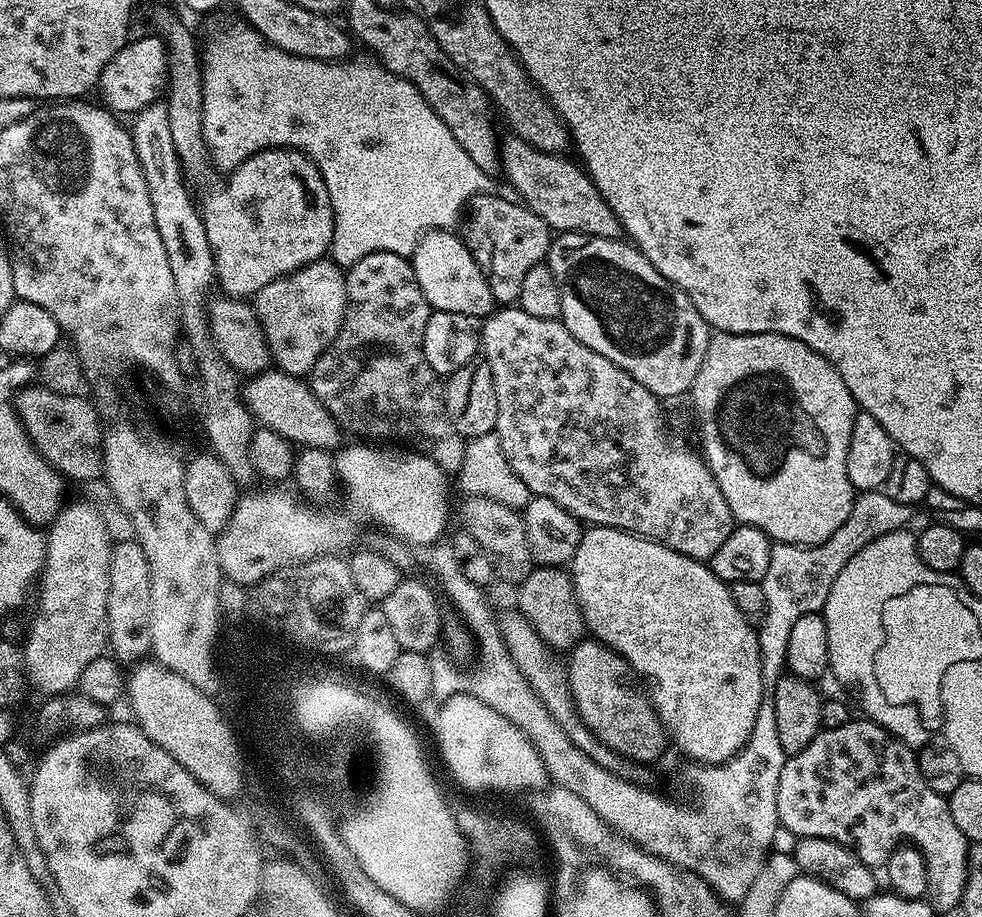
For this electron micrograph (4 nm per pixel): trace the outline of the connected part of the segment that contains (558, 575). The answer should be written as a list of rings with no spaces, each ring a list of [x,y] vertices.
[[[533,567],[530,575],[515,589],[518,610],[530,622],[530,626],[557,653],[564,654],[585,639],[584,615],[576,600],[571,575],[563,567]]]

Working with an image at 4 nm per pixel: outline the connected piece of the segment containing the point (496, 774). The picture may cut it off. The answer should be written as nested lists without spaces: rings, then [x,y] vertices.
[[[466,692],[447,697],[441,704],[436,712],[436,744],[445,766],[462,787],[472,792],[524,792],[545,783],[538,750],[514,722]]]

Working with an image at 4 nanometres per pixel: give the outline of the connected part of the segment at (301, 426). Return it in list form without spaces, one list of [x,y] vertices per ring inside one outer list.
[[[279,370],[257,372],[243,385],[244,405],[252,411],[255,423],[261,428],[269,428],[293,446],[300,448],[326,448],[336,450],[341,447],[342,429],[340,424],[318,402],[318,398],[299,376],[291,376]]]

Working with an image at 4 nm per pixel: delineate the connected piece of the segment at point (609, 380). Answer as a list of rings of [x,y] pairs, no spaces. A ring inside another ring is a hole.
[[[500,306],[479,325],[482,359],[490,366],[490,374],[494,374],[494,395],[498,397],[498,422],[494,435],[502,446],[502,454],[506,454],[506,462],[510,462],[510,470],[518,474],[518,478],[527,486],[532,496],[550,498],[569,512],[575,520],[584,526],[601,528],[619,528],[622,532],[632,532],[635,536],[645,536],[647,540],[658,542],[670,550],[683,556],[689,556],[701,562],[711,561],[712,555],[719,550],[722,542],[730,538],[734,527],[732,511],[726,506],[726,498],[722,498],[722,490],[714,478],[714,474],[704,463],[704,457],[695,447],[687,448],[680,440],[675,440],[664,425],[664,412],[660,409],[661,397],[654,395],[642,382],[638,382],[626,370],[622,370],[610,358],[602,358],[590,346],[582,346],[570,330],[566,330],[563,320],[543,320],[534,318],[534,314],[526,314],[518,306]]]

